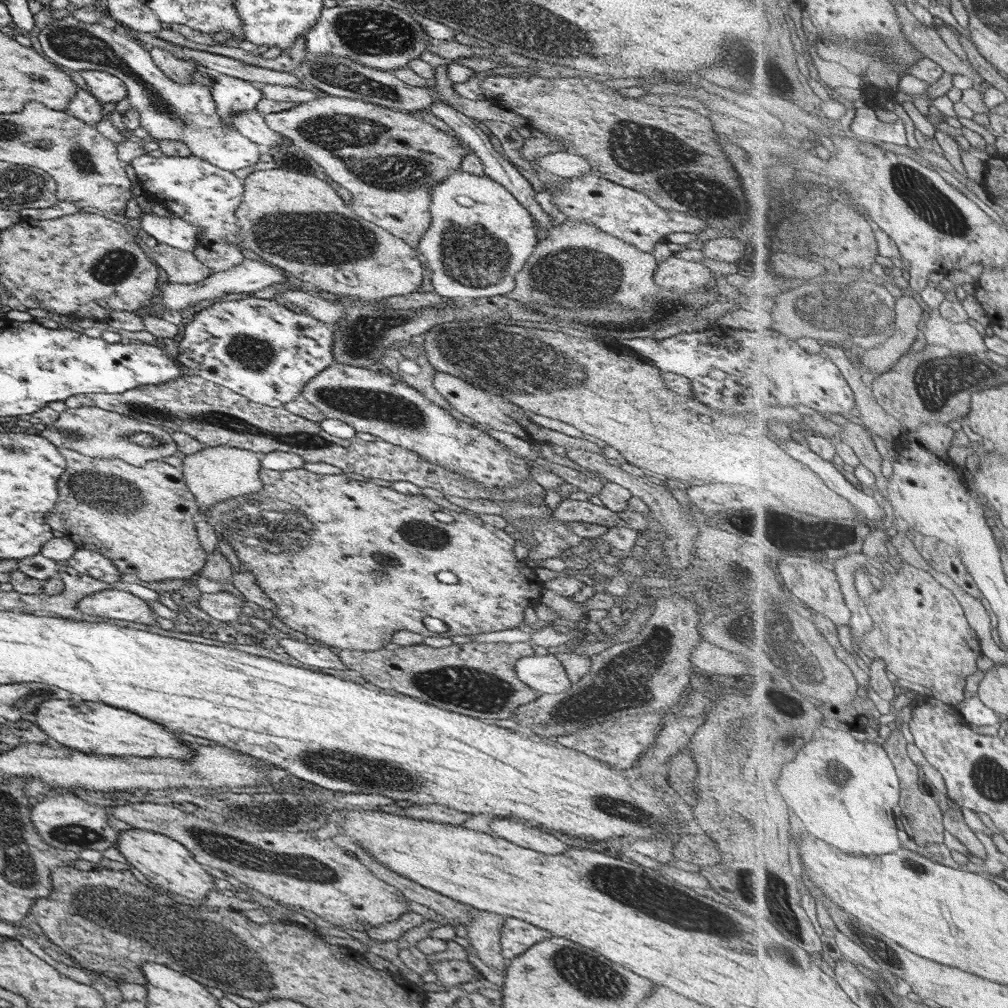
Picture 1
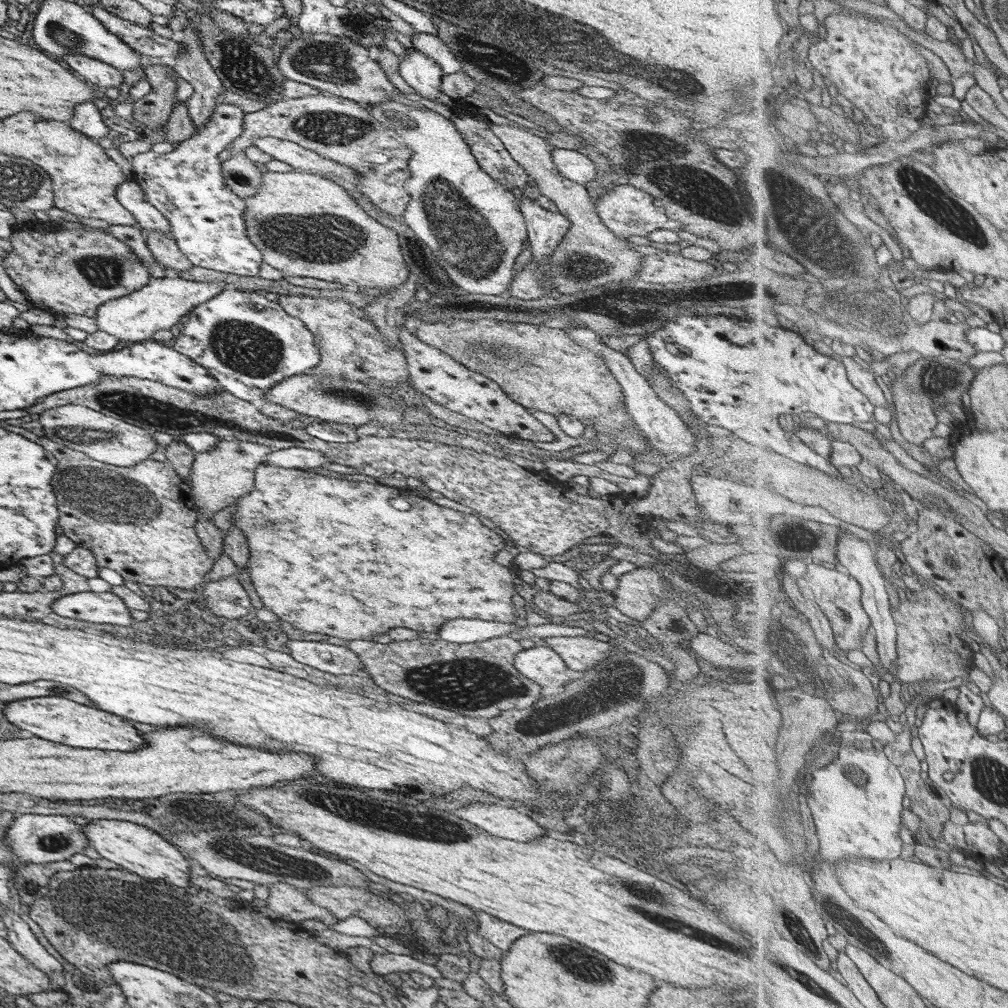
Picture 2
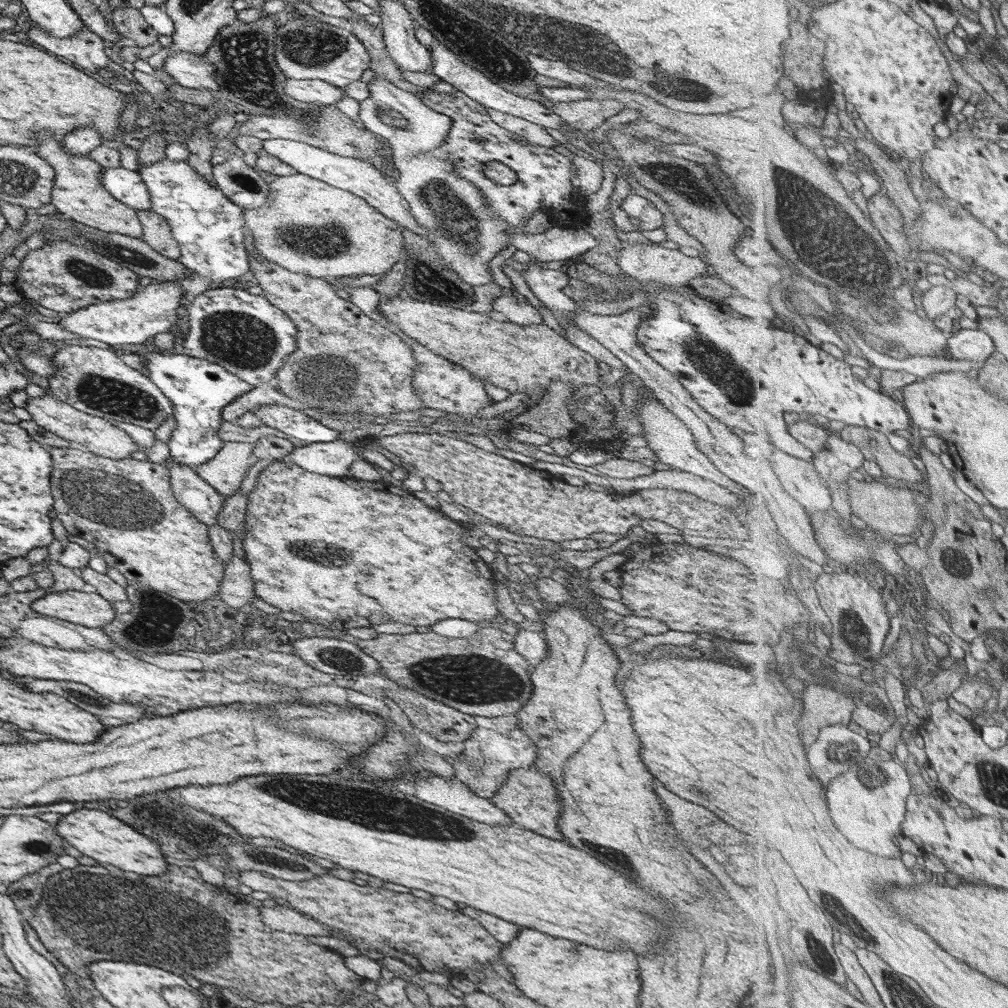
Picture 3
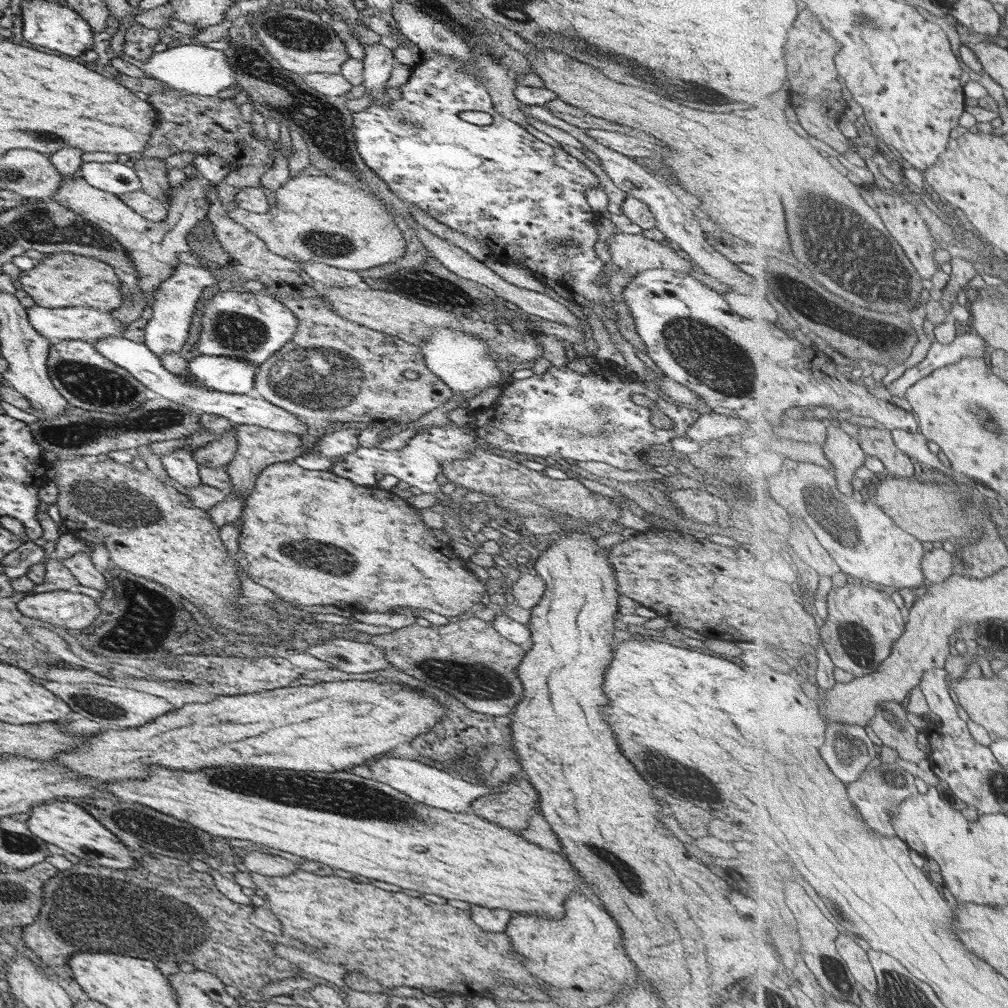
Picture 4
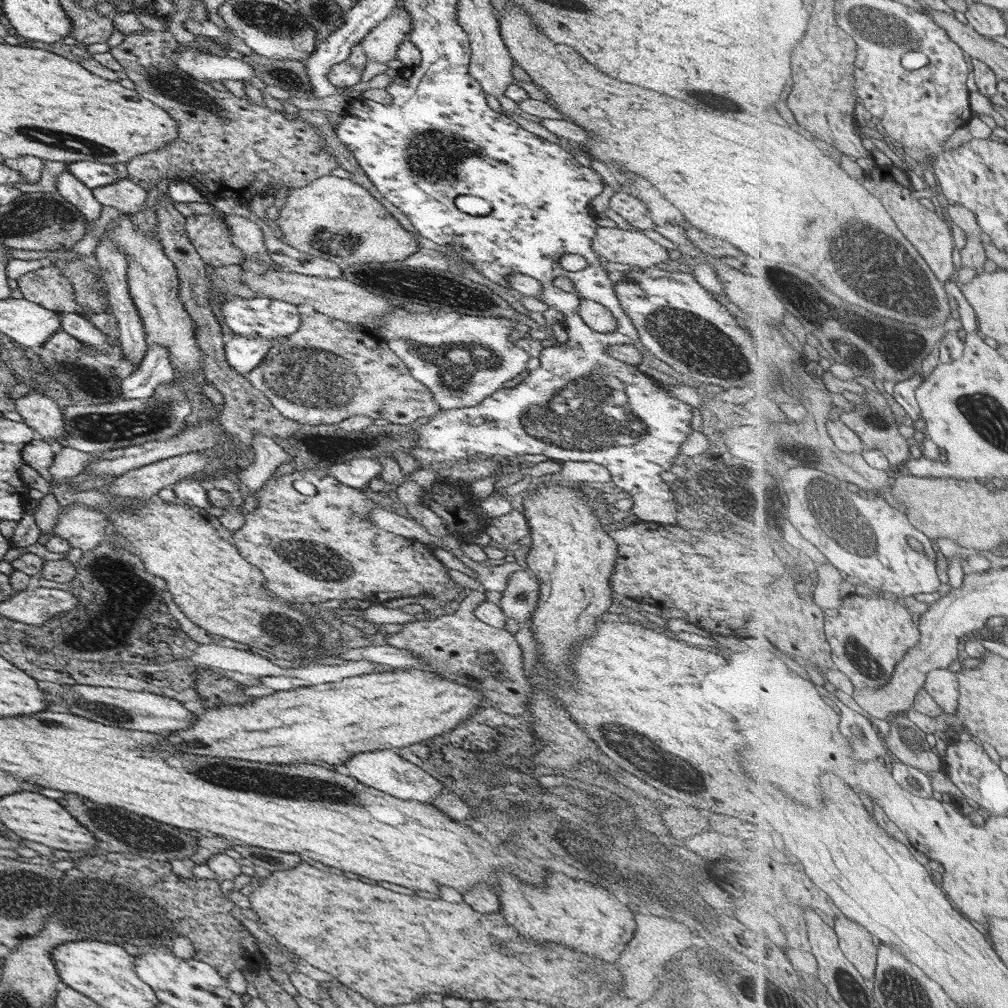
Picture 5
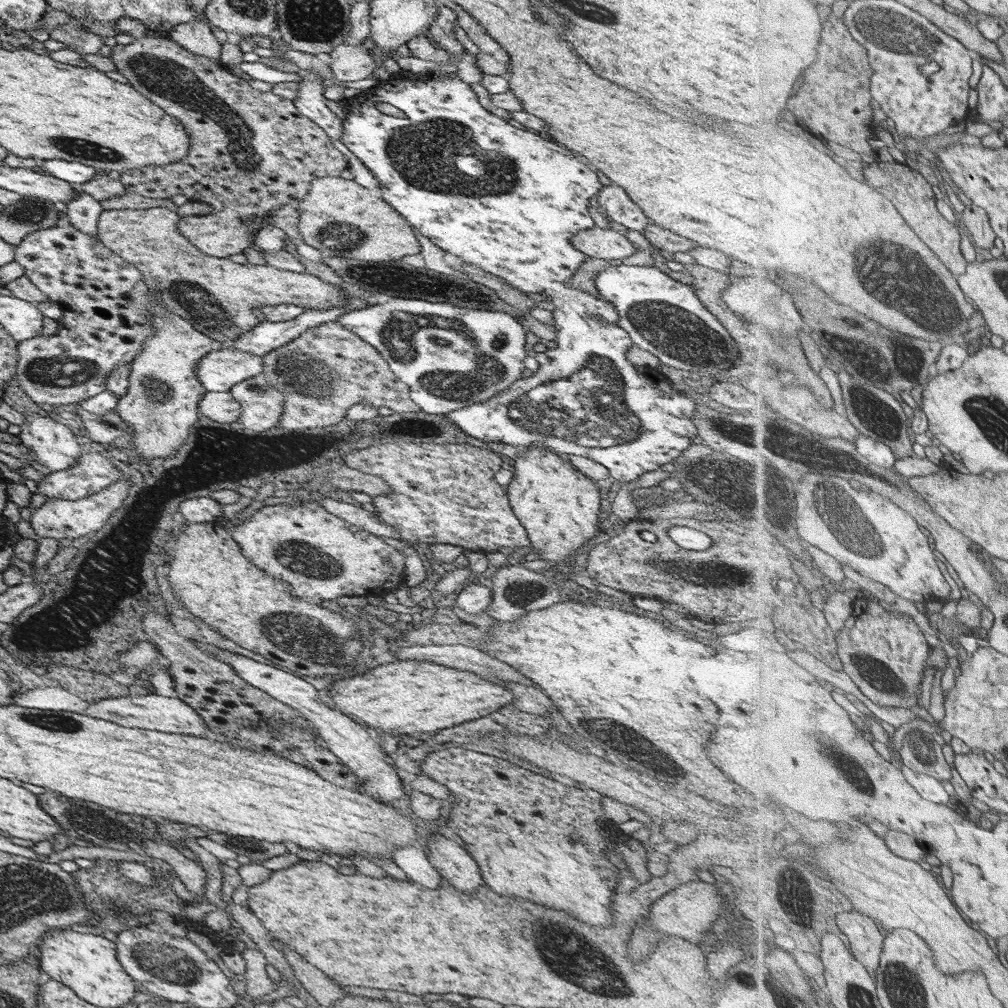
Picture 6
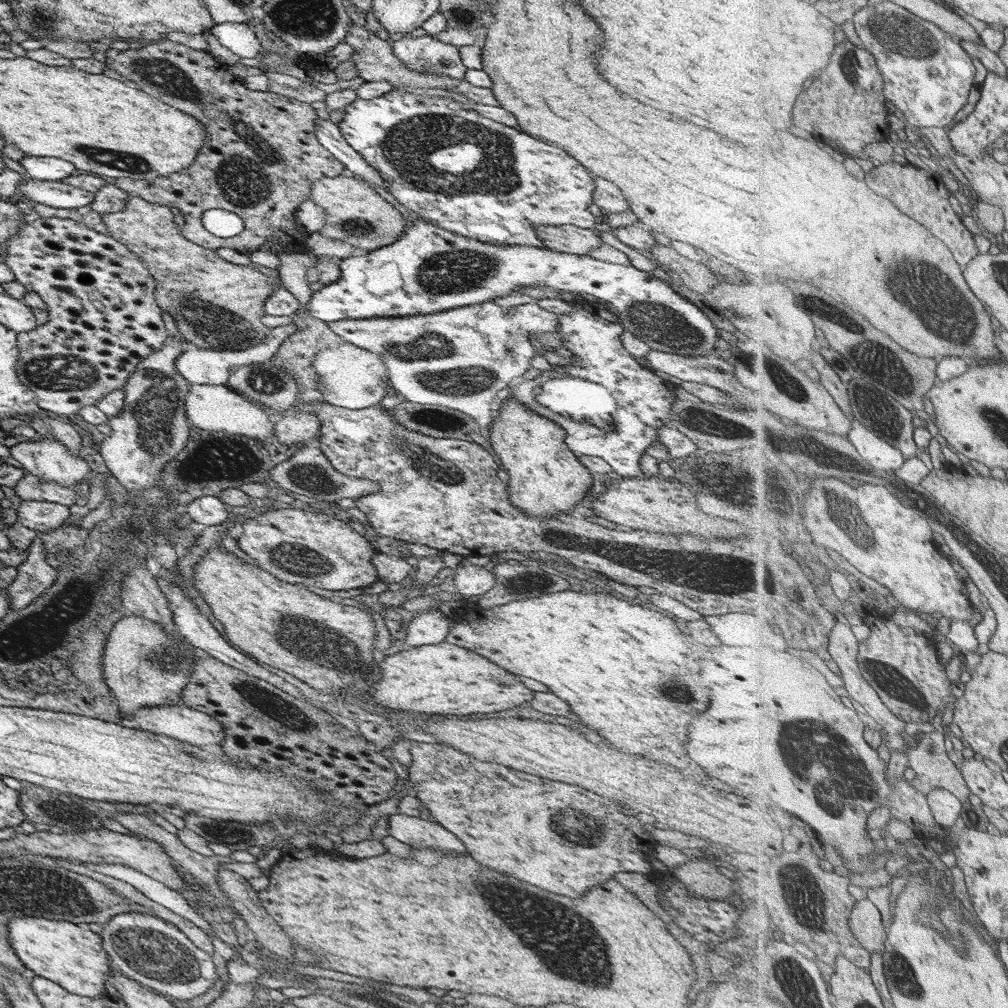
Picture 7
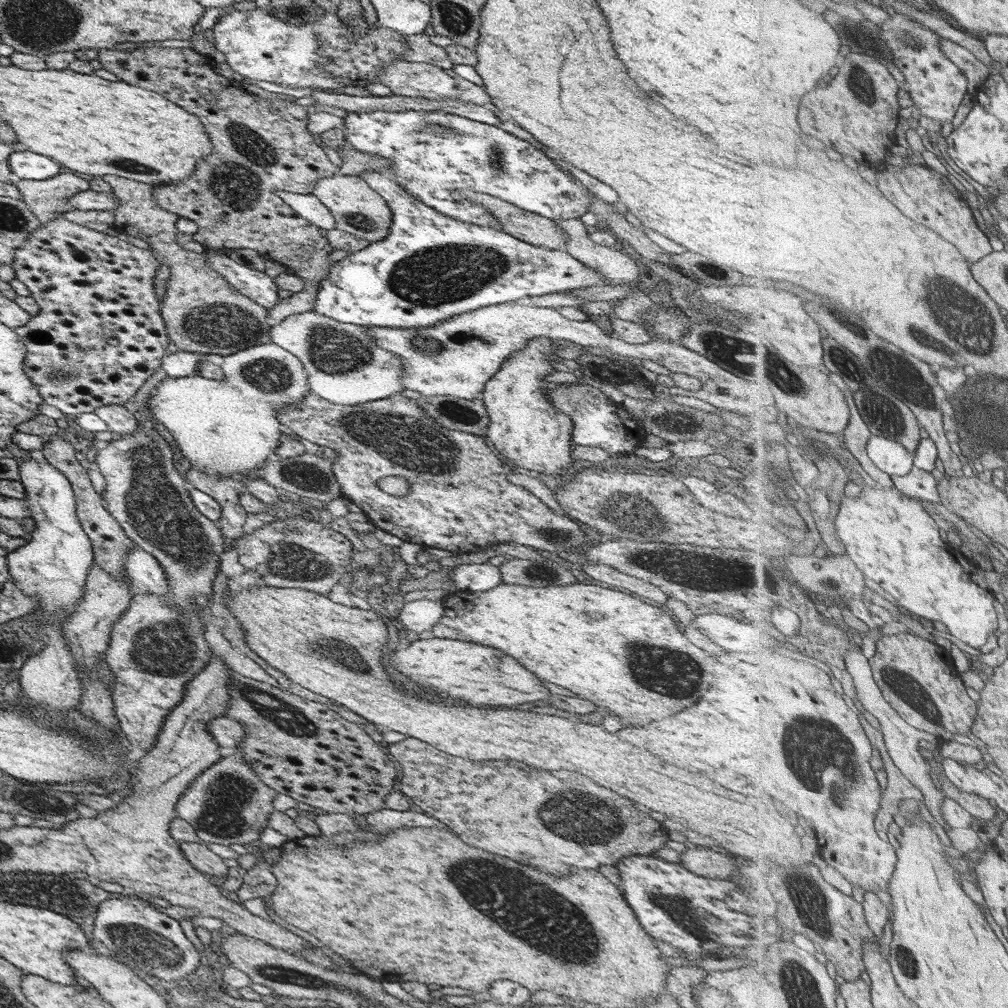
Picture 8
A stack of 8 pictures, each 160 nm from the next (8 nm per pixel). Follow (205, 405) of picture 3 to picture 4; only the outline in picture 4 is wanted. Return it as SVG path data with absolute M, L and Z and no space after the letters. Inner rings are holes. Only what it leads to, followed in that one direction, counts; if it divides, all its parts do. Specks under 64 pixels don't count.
M198 355L187 360L188 374L181 377L184 381L203 387L205 390L227 394L244 394L251 390L256 366L251 361L224 356ZM178 448L169 454L162 456L160 462L166 474L173 478L181 486L197 486L200 484L198 477L198 464L192 459L195 448Z

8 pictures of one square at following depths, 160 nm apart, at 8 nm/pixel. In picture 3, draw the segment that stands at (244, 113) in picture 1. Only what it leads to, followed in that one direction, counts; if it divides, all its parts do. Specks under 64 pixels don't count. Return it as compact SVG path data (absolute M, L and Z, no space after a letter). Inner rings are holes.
M265 139L262 141L262 148L267 154L295 169L298 174L316 178L329 186L346 190L362 198L369 206L399 226L426 238L427 235L431 235L427 234L426 230L411 216L408 202L397 192L396 185L389 183L369 162L363 162L359 158L337 156L323 149L289 139Z

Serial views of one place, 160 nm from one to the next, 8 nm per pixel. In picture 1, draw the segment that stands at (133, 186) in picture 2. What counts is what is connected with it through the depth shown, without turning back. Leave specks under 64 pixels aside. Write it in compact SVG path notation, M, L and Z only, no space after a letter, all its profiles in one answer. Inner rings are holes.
M151 211L136 212L136 214L140 214L140 229L152 236L158 243L192 252L198 233L192 224L177 217L170 219L157 216Z

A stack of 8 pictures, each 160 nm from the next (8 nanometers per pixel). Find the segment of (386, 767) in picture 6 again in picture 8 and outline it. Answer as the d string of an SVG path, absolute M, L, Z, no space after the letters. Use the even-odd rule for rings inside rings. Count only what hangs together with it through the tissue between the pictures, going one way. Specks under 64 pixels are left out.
M135 545L126 553L125 575L134 590L143 593L166 595L169 585L163 568L149 553Z

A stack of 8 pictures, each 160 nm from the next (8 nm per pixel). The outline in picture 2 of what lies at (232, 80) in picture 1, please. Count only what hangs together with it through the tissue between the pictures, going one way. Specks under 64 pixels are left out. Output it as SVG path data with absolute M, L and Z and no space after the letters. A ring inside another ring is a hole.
M217 100L199 134L179 142L172 152L155 154L149 150L133 156L129 162L133 181L144 192L146 201L168 220L170 236L191 264L254 279L262 256L246 235L242 217L244 199L235 196L223 183L217 159L217 155L239 136L244 114L239 108Z

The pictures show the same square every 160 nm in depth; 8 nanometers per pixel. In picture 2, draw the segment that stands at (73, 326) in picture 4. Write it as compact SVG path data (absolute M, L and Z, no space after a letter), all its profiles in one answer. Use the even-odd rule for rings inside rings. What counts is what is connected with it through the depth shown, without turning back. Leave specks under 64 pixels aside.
M167 276L151 278L145 286L123 298L105 302L94 314L97 330L115 336L117 340L139 343L150 340L158 330L176 330L185 315L200 303L207 302L223 289L237 289L226 282L193 282L191 280Z

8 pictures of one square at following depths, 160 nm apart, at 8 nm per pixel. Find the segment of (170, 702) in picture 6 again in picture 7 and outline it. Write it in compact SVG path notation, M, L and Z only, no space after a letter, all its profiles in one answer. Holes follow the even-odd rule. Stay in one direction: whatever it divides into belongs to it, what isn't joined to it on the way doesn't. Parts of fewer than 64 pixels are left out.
M185 704L175 706L144 706L132 712L127 720L127 716L120 715L122 724L133 729L141 729L155 734L165 735L191 745L201 746L203 744L218 744L222 746L225 739L224 728L214 718L204 712L193 710Z

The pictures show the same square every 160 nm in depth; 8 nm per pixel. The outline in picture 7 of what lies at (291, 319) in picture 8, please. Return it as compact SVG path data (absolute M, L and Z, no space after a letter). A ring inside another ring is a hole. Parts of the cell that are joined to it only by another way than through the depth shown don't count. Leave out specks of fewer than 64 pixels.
M347 341L317 351L310 366L322 384L322 389L318 391L325 403L344 409L359 410L377 406L379 400L386 395L389 380L380 356Z

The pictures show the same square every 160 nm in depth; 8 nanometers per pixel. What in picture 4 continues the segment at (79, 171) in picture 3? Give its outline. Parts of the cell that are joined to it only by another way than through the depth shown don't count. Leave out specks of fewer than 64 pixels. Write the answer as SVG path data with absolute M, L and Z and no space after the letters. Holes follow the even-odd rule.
M80 175L72 176L71 178L63 178L63 183L58 188L58 193L51 195L55 202L63 205L65 208L71 209L74 213L80 214L81 217L88 221L94 222L98 227L106 230L110 236L123 247L134 272L138 274L134 277L133 286L136 285L141 290L143 297L147 299L148 306L151 302L151 297L154 295L154 290L172 275L173 269L179 263L181 256L188 253L188 244L186 243L186 234L191 230L194 224L197 224L201 219L206 218L208 204L205 199L205 188L207 185L215 186L212 182L207 181L204 177L194 177L193 179L186 178L186 181L177 189L172 190L172 199L166 209L166 217L159 222L151 222L139 216L134 210L131 210L122 200L119 200L115 195L99 190L93 186L89 186Z

